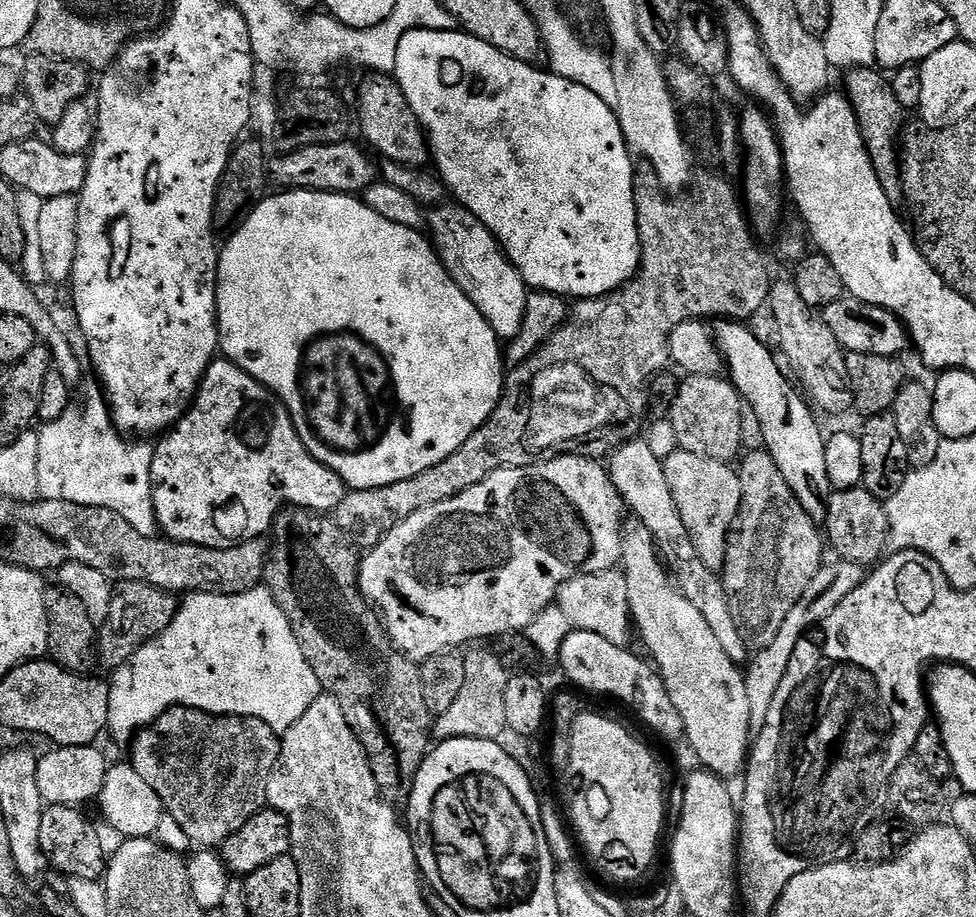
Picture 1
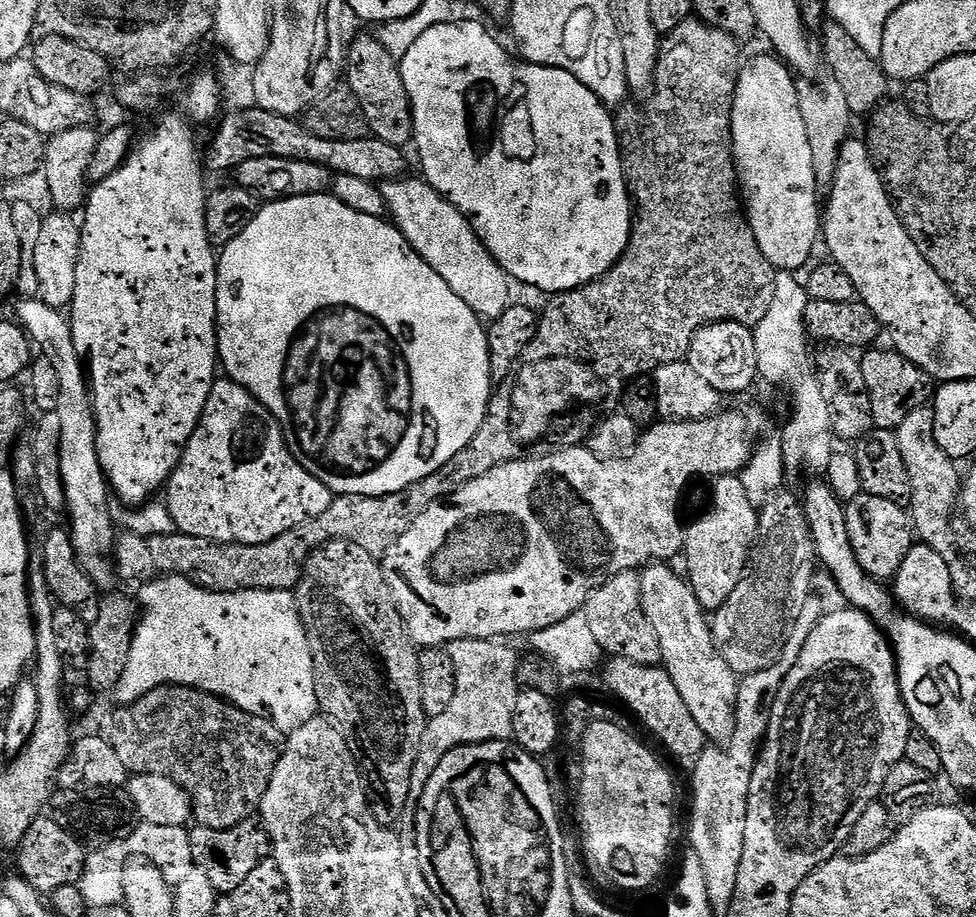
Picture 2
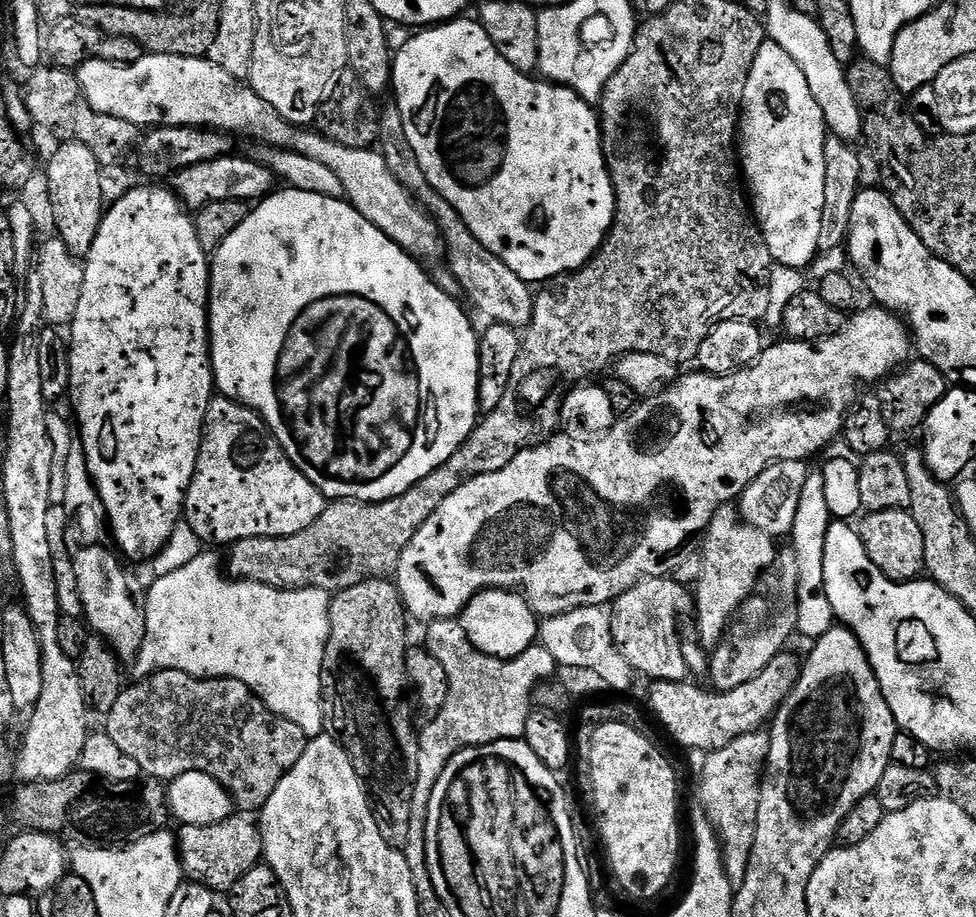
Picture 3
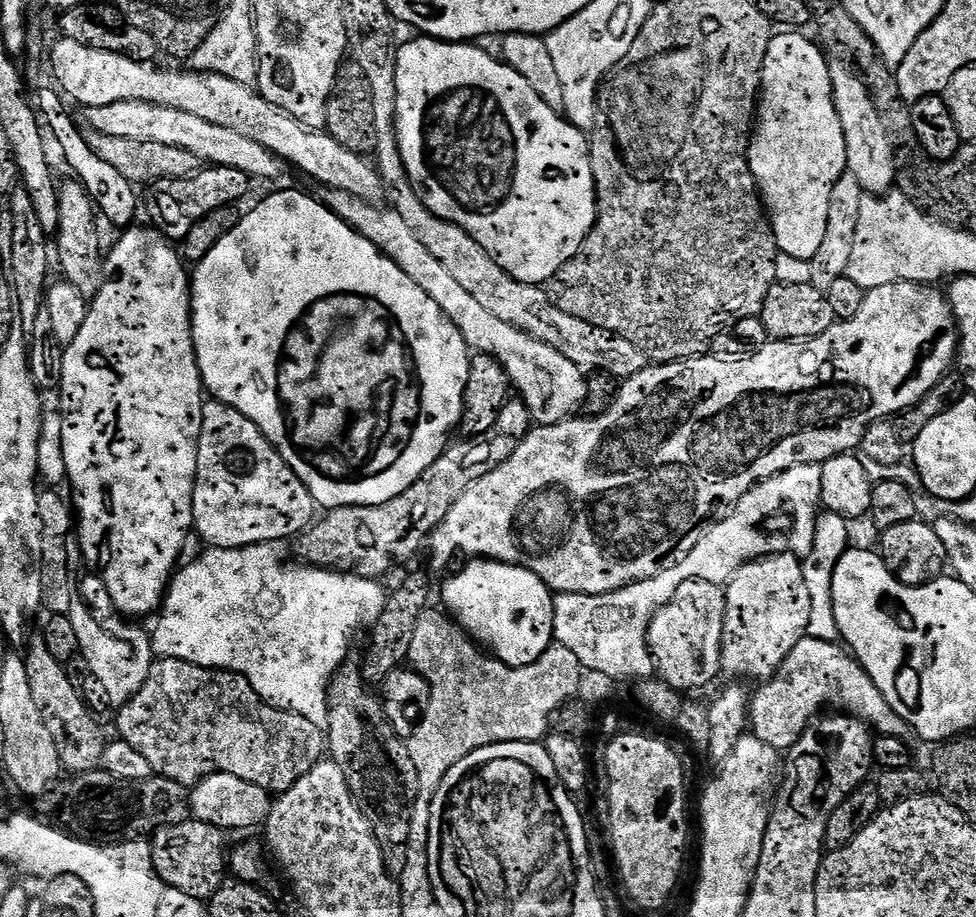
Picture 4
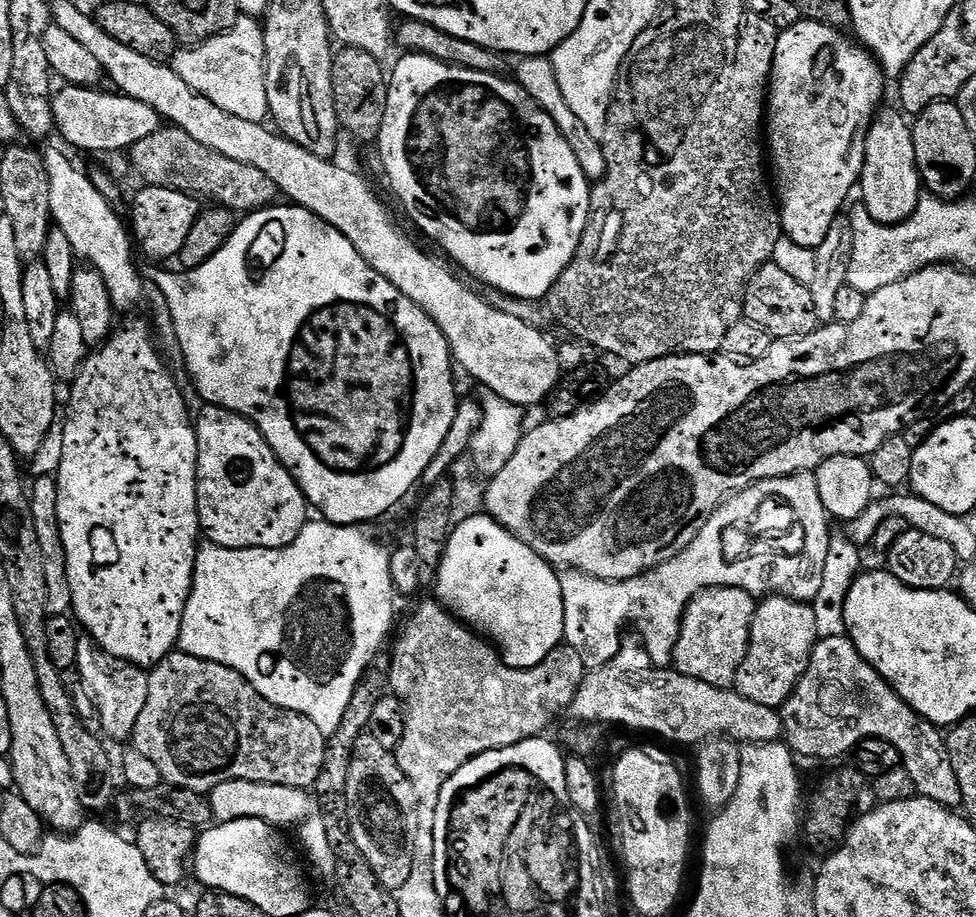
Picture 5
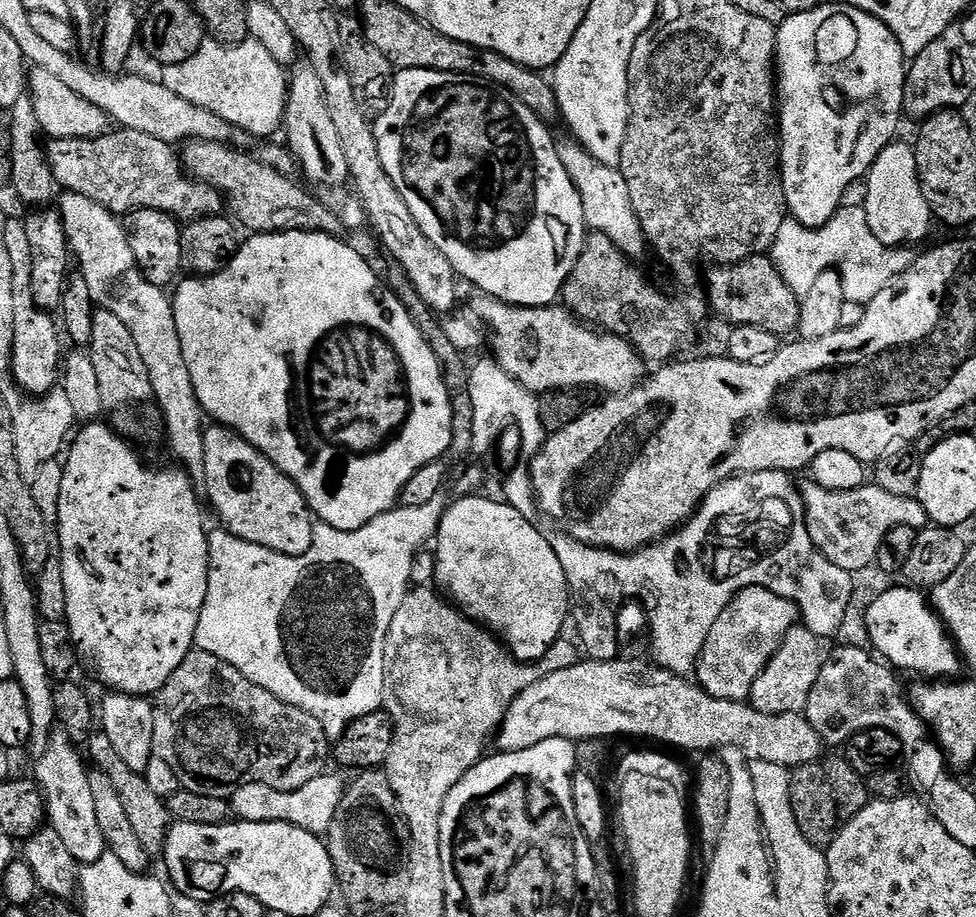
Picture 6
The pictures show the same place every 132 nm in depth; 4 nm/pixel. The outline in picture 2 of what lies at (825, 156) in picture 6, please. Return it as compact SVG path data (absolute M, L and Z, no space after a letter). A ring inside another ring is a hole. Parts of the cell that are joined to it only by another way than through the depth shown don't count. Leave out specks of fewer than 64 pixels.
M769 54L769 56L756 56L752 61L745 63L740 70L740 81L736 83L736 93L734 94L734 106L732 107L732 156L736 160L736 171L738 173L739 183L742 185L742 196L746 201L746 215L748 217L748 224L754 230L754 238L758 242L758 246L762 250L762 254L766 254L766 258L770 263L772 263L772 267L781 271L781 272L790 272L793 274L799 273L799 268L803 266L804 263L807 262L808 259L812 256L812 251L815 250L816 244L818 248L818 241L822 236L822 204L816 201L816 188L818 189L818 181L816 179L816 171L814 170L814 154L810 154L810 138L806 138L806 122L802 122L802 110L798 106L798 94L797 94L797 81L792 81L793 73L790 71L787 64L784 63L783 60L777 58L775 55Z

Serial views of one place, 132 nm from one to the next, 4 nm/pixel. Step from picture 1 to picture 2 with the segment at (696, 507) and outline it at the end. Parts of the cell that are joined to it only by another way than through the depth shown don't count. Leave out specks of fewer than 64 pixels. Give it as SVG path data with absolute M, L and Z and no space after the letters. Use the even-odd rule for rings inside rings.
M739 475L721 476L712 488L712 505L691 525L684 529L682 560L688 563L686 579L692 585L698 602L705 610L718 610L734 594L734 586L746 574L749 561L760 530L757 505L746 498L746 486Z

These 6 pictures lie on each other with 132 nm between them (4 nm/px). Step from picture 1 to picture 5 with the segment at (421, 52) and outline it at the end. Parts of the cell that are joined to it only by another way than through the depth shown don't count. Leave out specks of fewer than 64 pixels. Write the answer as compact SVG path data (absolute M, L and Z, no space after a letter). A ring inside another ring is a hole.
M404 54L404 57L396 64L396 69L391 69L390 79L388 82L388 101L386 102L386 118L382 118L382 130L380 131L380 139L378 147L380 147L380 160L384 163L384 172L388 175L388 180L392 183L392 188L396 191L396 196L400 199L400 204L404 207L404 212L449 256L447 259L451 261L457 269L465 268L470 275L476 280L481 280L484 284L489 284L489 289L505 292L511 296L513 300L527 300L529 302L543 301L547 297L548 291L554 286L554 282L558 282L558 278L562 274L562 270L566 270L566 266L574 258L574 254L580 245L582 234L586 230L586 222L588 221L588 211L590 210L590 202L592 201L592 188L586 174L582 174L582 166L578 166L578 158L574 158L574 150L570 150L570 142L566 142L566 138L562 138L562 134L558 130L558 126L554 126L554 118L550 118L550 114L546 114L546 110L542 110L542 106L538 106L538 102L534 102L534 98L530 98L530 94L526 94L526 90L515 79L508 78L503 80L503 75L494 72L479 72L478 70L466 70L465 68L451 68L448 64L438 62L429 56L419 54Z

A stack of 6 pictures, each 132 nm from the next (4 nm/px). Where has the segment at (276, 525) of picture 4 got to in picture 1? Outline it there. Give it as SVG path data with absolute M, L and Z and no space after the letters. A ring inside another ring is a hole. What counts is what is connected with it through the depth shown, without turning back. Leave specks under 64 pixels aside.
M217 358L212 361L212 365L206 370L206 374L200 383L200 389L196 391L196 397L192 399L184 417L177 424L172 425L167 432L159 437L160 444L155 445L156 453L152 459L152 501L156 511L156 523L159 531L169 540L177 540L183 544L193 544L194 546L206 546L207 548L229 548L235 544L241 544L247 540L261 539L265 534L273 531L276 518L281 511L289 506L293 508L307 508L309 512L321 514L335 513L338 502L342 502L346 491L346 485L334 470L322 466L318 458L306 450L302 438L298 438L298 430L290 418L283 402L272 393L262 382L250 378L246 370L242 370L234 362Z

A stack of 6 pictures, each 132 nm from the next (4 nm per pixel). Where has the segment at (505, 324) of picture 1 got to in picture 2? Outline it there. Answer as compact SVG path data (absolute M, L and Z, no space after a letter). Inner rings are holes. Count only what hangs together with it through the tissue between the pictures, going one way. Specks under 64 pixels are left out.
M423 178L408 179L385 180L380 184L380 193L383 194L384 201L388 204L387 215L390 217L391 223L399 228L408 245L428 263L430 270L434 270L434 274L439 274L442 282L446 282L446 286L450 286L450 290L454 290L454 294L458 294L458 298L462 298L462 302L466 302L466 306L470 306L470 310L474 310L477 316L485 321L497 320L514 300L513 285L510 283L508 273L492 257L490 250L486 250L484 243L477 238L470 222L445 196L438 194L438 190L431 188L427 180Z

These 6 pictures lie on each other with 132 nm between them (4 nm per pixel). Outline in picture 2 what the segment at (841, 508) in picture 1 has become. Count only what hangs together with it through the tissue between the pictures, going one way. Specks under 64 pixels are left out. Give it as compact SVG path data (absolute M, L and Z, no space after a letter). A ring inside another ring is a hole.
M861 491L860 495L844 504L846 534L850 534L850 546L867 576L888 582L899 572L906 554L914 543L914 525L903 503L886 498L874 498Z

